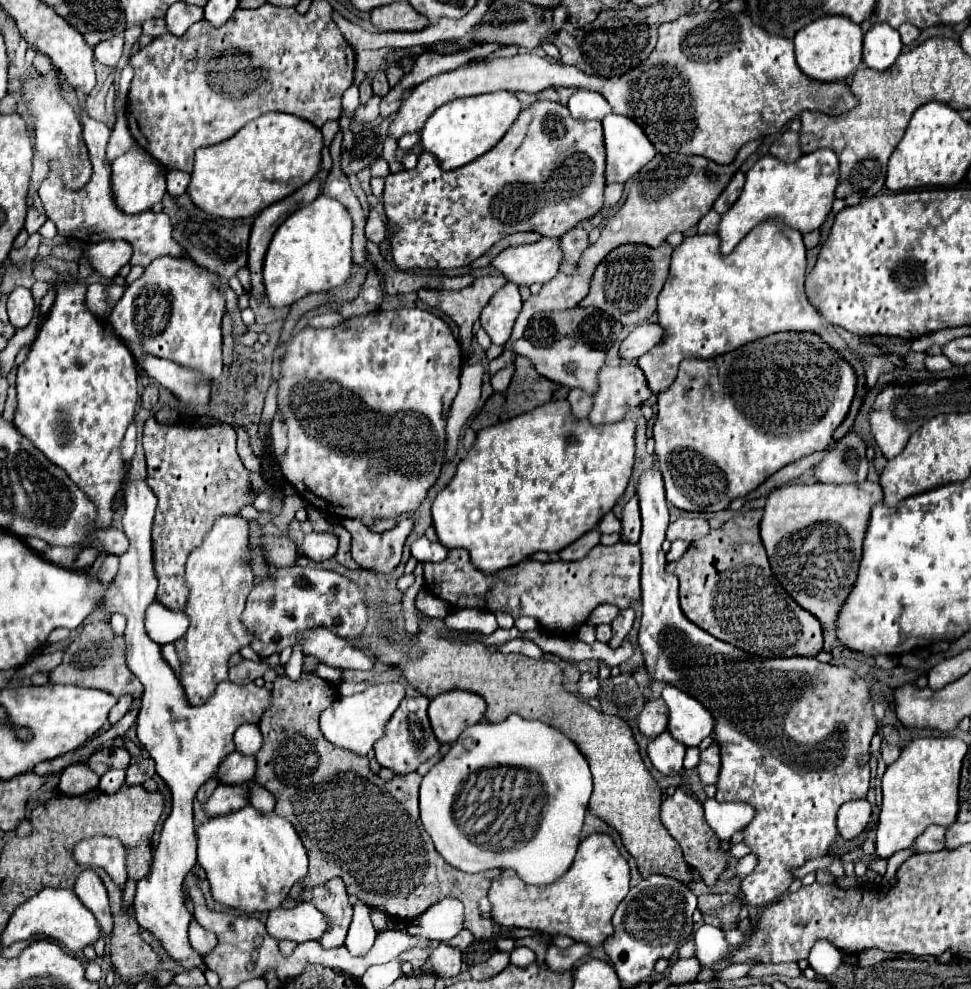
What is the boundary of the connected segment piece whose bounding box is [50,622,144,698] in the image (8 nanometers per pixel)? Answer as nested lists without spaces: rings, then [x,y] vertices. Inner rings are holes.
[[[92,622],[86,624],[84,632],[68,646],[64,652],[64,660],[50,672],[52,684],[74,684],[82,688],[98,688],[110,692],[114,696],[130,694],[132,698],[140,698],[144,688],[140,680],[130,672],[126,664],[126,640],[124,636],[116,636],[110,628],[110,622]]]

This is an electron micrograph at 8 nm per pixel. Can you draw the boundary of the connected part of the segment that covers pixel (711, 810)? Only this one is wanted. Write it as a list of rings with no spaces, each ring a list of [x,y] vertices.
[[[704,802],[706,820],[720,840],[730,840],[736,832],[744,830],[754,820],[754,808],[746,802]]]

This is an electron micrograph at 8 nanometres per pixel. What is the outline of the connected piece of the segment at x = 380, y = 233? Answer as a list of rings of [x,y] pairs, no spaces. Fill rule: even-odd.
[[[372,210],[368,214],[368,222],[366,222],[366,238],[380,244],[384,240],[384,236],[386,236],[386,224],[382,222],[380,214],[376,210]]]

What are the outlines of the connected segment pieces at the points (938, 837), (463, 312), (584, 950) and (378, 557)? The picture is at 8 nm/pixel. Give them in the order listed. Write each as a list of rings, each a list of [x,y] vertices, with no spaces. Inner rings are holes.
[[[930,826],[926,828],[926,832],[914,842],[914,848],[918,852],[938,852],[938,850],[944,850],[944,834],[946,834],[946,828],[944,826]]]
[[[504,276],[476,278],[472,286],[458,292],[450,290],[418,290],[418,298],[428,306],[444,312],[460,328],[462,356],[468,358],[472,352],[472,324],[480,318],[482,308],[488,304],[492,294],[504,286]]]
[[[576,942],[574,946],[570,946],[566,950],[556,948],[554,944],[550,944],[550,948],[546,952],[546,962],[552,970],[566,972],[566,970],[572,970],[578,960],[588,958],[590,952],[592,952],[592,948],[588,944],[582,944],[582,942]]]
[[[404,518],[396,528],[376,534],[356,520],[342,520],[344,528],[352,534],[352,558],[364,568],[374,572],[392,572],[400,564],[402,548],[412,532],[412,518]]]

